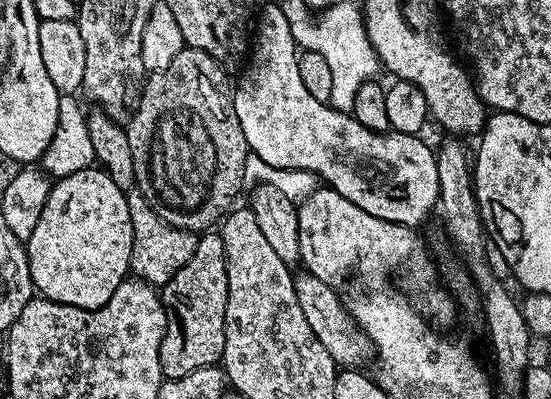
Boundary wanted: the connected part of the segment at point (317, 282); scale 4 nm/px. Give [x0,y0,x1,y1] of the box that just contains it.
[294,271,376,369]

